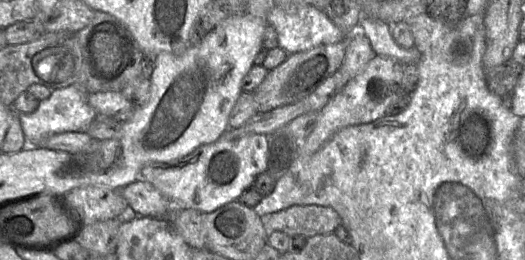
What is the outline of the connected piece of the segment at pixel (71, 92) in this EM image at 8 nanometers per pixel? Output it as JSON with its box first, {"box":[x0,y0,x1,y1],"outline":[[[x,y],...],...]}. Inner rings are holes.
{"box":[18,84,98,147],"outline":[[[75,84],[52,90],[51,95],[39,101],[37,109],[29,114],[18,113],[27,146],[37,147],[47,136],[63,132],[86,132],[92,120],[98,115],[88,103],[87,92]]]}

